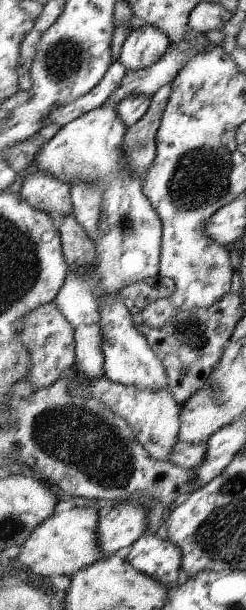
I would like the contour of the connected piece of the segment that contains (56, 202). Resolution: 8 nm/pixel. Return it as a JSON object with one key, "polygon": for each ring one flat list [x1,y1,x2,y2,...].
{"polygon":[[45,173,23,180,22,195,37,210,45,211,53,220,75,216,72,186]]}

